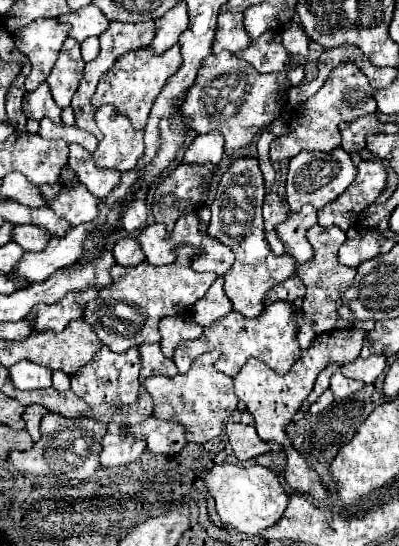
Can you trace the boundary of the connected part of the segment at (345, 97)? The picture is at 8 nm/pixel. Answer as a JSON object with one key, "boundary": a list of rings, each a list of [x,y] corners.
{"boundary":[[[341,64],[329,74],[323,88],[315,96],[311,96],[311,100],[301,104],[299,112],[291,114],[291,120],[289,120],[291,134],[275,138],[275,142],[271,144],[271,152],[269,152],[271,160],[273,162],[289,160],[297,156],[301,150],[331,152],[341,146],[341,132],[339,132],[341,122],[355,120],[359,116],[373,114],[373,112],[377,112],[377,104],[375,104],[373,88],[369,80],[359,68],[355,68],[355,64]]]}

